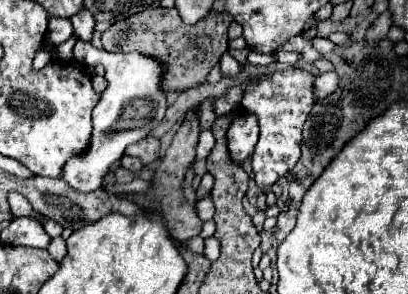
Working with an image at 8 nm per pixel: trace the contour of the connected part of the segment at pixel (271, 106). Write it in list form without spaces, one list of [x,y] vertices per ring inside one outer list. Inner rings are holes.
[[[285,70],[285,72],[273,72],[269,76],[261,76],[257,82],[253,82],[245,94],[241,104],[247,110],[255,110],[255,116],[259,120],[259,142],[253,150],[253,172],[255,172],[255,182],[259,188],[269,188],[275,184],[281,176],[293,170],[301,156],[301,128],[307,118],[307,114],[313,108],[313,80],[305,70]]]

